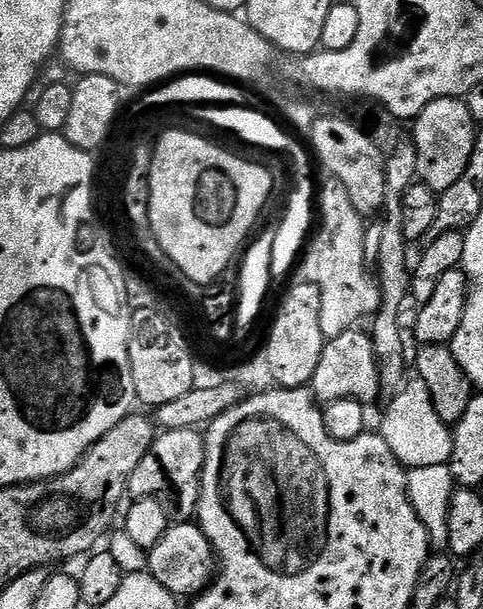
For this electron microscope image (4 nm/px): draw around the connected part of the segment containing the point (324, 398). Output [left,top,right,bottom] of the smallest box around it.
[309,328,380,404]

